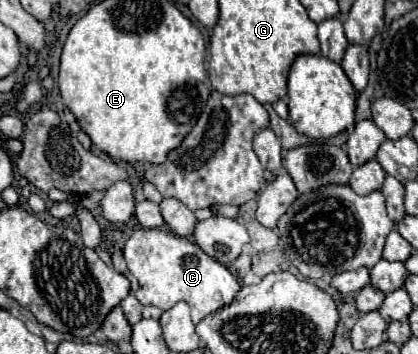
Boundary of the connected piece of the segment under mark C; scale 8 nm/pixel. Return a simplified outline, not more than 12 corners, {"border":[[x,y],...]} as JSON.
{"border":[[165,228],[123,246],[143,306],[183,300],[195,324],[241,288],[223,264]]}

